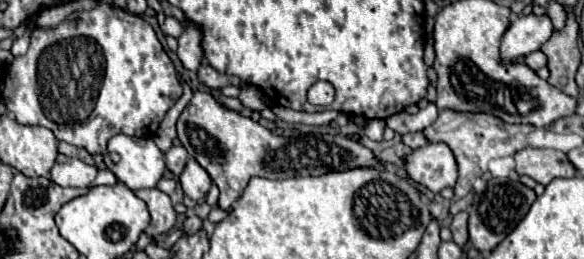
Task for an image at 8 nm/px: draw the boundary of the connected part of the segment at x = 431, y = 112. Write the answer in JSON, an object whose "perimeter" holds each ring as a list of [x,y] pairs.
{"perimeter":[[[429,102],[427,108],[419,110],[417,114],[407,114],[407,112],[397,112],[393,116],[387,118],[387,126],[395,132],[395,134],[407,134],[407,132],[419,132],[423,128],[427,128],[431,122],[435,122],[439,110],[433,102]]]}

